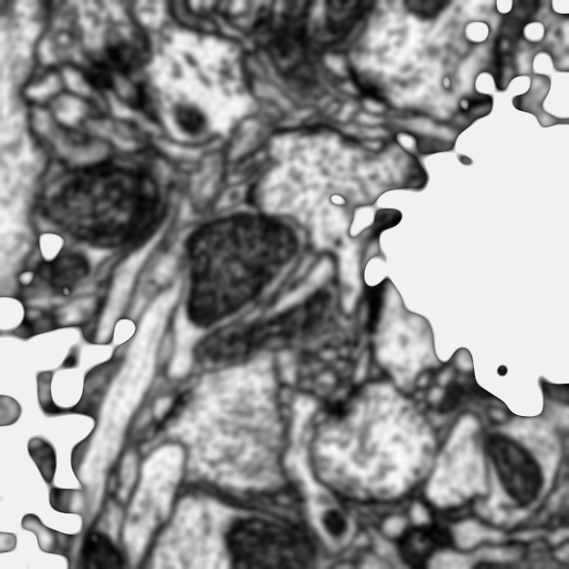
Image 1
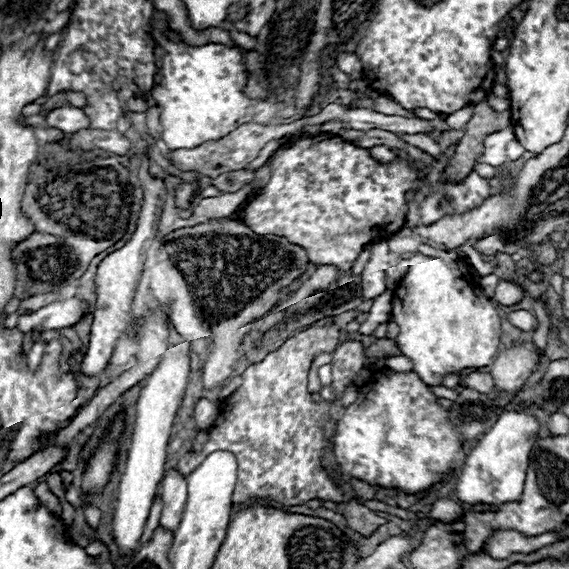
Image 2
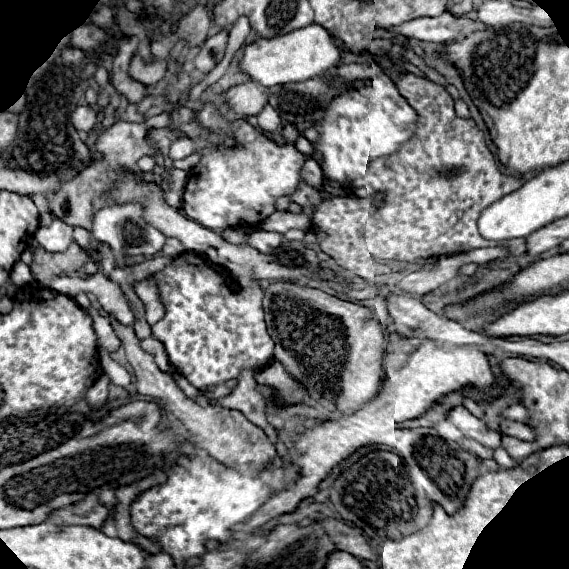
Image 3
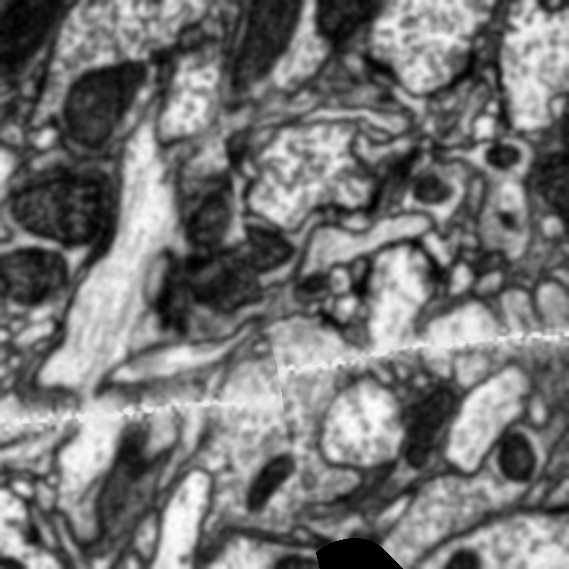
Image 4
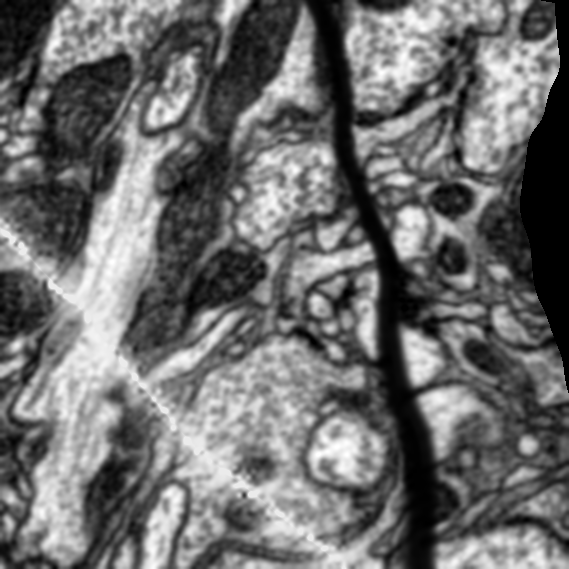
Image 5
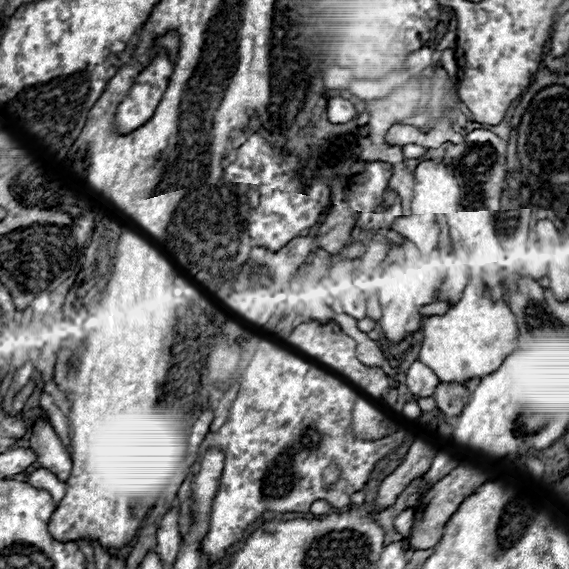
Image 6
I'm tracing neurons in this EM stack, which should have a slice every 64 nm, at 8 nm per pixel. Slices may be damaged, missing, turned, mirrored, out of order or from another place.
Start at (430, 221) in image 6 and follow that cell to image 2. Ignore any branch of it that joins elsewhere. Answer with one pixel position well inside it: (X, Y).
(447, 199)

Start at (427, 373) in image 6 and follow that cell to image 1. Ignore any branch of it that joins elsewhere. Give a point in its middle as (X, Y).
(449, 375)

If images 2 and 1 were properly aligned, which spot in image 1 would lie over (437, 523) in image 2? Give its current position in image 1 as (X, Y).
(412, 523)

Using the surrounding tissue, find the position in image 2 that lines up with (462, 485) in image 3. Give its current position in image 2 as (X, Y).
(16, 272)

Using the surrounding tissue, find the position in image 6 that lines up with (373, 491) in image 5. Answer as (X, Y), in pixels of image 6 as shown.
(401, 444)

